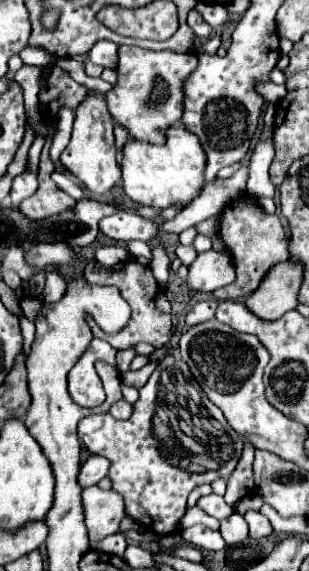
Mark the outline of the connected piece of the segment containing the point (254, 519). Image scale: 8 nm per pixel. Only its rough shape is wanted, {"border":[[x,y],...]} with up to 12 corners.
{"border":[[260,511],[244,515],[250,537],[260,539],[272,533],[270,521]]}

